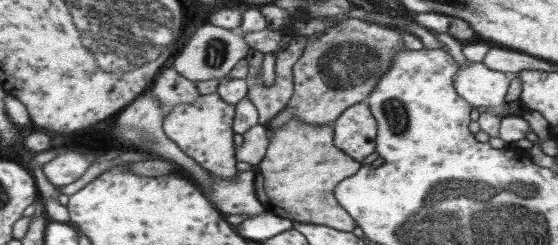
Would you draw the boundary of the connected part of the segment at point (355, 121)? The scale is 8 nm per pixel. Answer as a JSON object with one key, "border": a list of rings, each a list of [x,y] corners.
{"border":[[[367,102],[354,104],[333,125],[334,143],[356,161],[363,162],[378,149],[378,120]]]}

